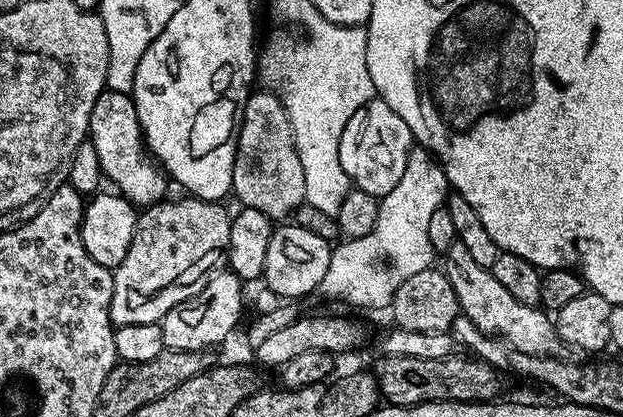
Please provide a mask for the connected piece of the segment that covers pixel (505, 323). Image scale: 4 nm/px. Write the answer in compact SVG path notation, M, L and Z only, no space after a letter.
M455 240L445 255L445 261L447 278L449 283L453 283L453 291L457 291L460 314L473 319L480 331L507 342L517 351L525 351L525 355L553 357L564 352L565 346L557 335L554 320L542 308L517 303L517 299L513 299L497 279L493 279L489 269L481 267L470 257L465 243Z

